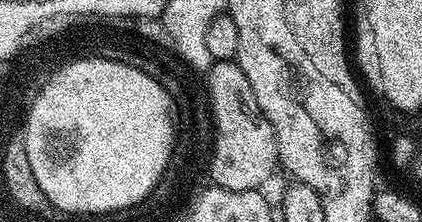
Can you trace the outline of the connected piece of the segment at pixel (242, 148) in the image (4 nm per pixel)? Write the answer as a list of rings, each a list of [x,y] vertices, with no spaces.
[[[238,60],[216,61],[205,73],[206,100],[213,122],[214,149],[211,150],[209,169],[216,186],[229,191],[262,190],[263,184],[277,169],[279,148],[269,119],[257,104],[253,87],[245,79]]]

